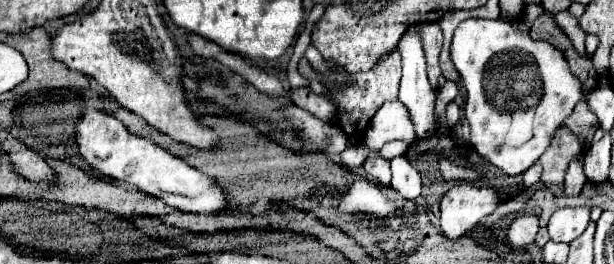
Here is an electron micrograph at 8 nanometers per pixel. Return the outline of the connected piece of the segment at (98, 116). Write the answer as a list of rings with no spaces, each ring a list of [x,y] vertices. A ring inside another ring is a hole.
[[[86,110],[76,130],[76,142],[80,146],[80,154],[92,168],[96,168],[104,176],[128,182],[146,194],[158,196],[172,208],[200,214],[212,214],[228,208],[226,196],[212,178],[188,166],[184,160],[172,156],[160,146],[152,144],[150,140],[130,134],[122,122],[102,110]]]

